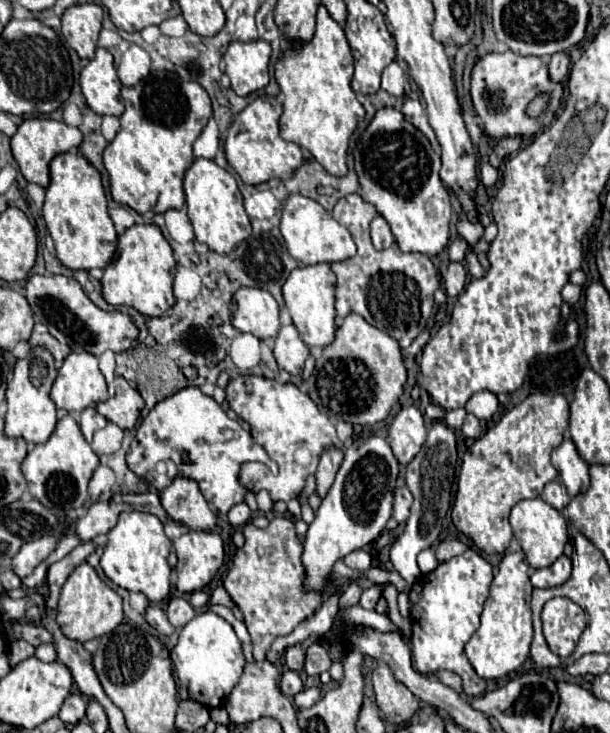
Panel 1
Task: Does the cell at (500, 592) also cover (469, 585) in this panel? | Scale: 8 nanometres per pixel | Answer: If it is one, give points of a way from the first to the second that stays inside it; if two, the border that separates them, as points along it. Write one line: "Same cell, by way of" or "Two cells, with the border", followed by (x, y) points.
Two cells, with the border (475, 668), (469, 662), (464, 647), (479, 627), (480, 615), (490, 592), (495, 568)

